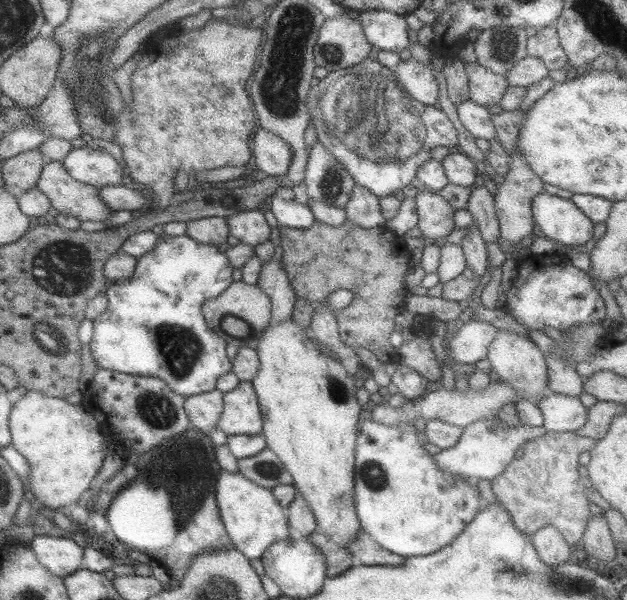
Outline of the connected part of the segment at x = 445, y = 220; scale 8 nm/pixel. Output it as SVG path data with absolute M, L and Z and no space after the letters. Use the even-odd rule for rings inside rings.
M426 188L415 195L416 213L419 216L418 227L426 238L446 237L455 229L455 207L452 207L437 189Z

